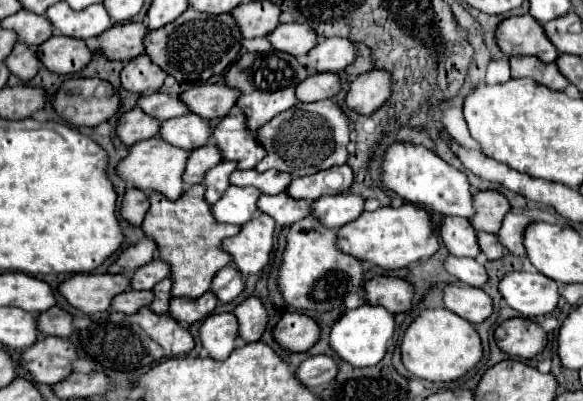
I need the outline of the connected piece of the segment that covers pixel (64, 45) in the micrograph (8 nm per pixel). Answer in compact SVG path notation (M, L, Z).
M53 35L37 47L39 61L53 73L77 73L91 61L91 49L81 39Z

